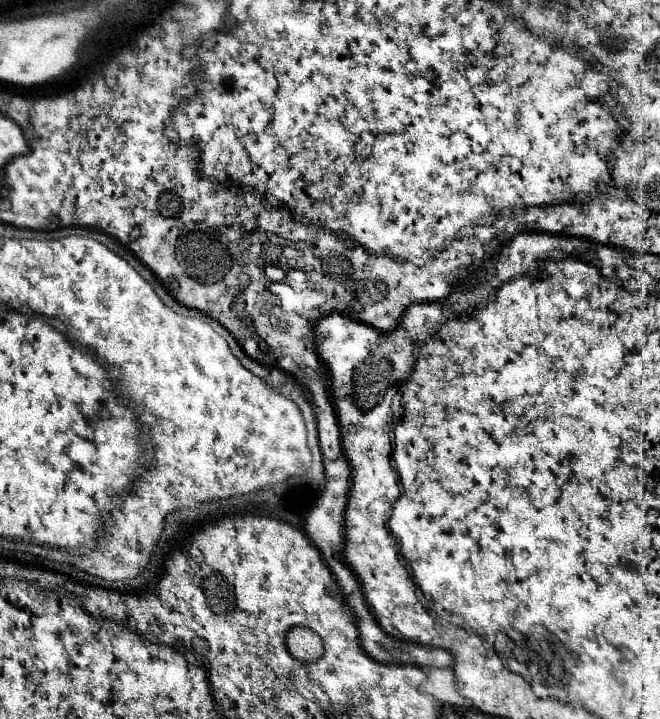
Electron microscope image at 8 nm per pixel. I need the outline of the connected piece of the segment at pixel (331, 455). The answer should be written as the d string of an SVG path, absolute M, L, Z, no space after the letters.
M319 428L319 444L321 444L321 452L323 452L323 464L325 464L325 490L321 494L321 498L317 500L315 508L309 512L307 520L305 520L305 530L309 534L309 538L315 542L315 546L321 550L325 564L331 568L335 580L339 582L339 586L343 588L343 592L349 596L355 590L355 584L359 586L355 574L351 572L351 568L335 558L333 548L343 548L345 544L345 506L347 506L347 498L349 498L349 488L351 488L351 468L343 456L341 450L341 432L339 428Z

